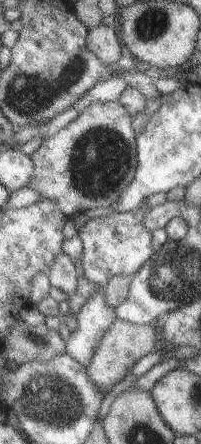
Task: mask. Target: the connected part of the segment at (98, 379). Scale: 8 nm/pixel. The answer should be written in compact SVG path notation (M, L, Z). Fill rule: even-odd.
M115 318L95 347L92 357L85 367L86 375L96 387L106 393L111 386L127 375L132 364L154 351L158 337L158 330L154 328L153 323L133 324Z

